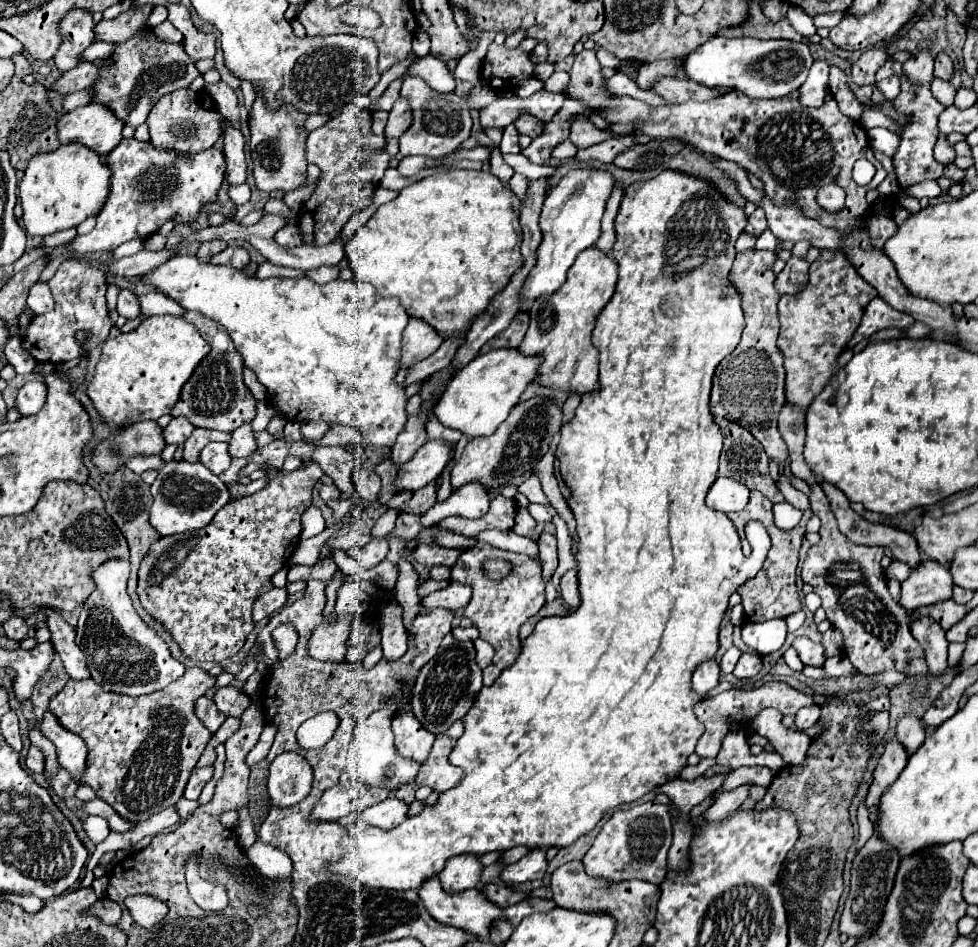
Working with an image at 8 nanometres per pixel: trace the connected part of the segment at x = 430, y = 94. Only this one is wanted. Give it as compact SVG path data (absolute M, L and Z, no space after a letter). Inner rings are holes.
M404 78L402 90L406 98L410 100L412 112L414 112L414 124L400 136L400 154L402 156L430 156L430 158L442 158L454 150L460 148L460 144L470 136L472 130L472 116L466 106L466 102L450 92L450 94L438 94L434 92L422 78Z

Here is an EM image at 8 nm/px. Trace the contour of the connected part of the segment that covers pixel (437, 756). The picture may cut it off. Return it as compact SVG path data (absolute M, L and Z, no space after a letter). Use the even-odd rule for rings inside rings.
M446 734L436 738L436 742L432 746L432 754L418 770L416 782L420 786L430 786L432 790L440 790L440 792L446 792L446 790L458 786L458 782L464 778L464 770L460 766L452 766L448 760L454 744L456 744L456 740Z

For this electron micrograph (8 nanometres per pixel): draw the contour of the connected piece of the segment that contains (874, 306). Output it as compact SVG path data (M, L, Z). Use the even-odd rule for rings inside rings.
M876 296L866 306L864 318L862 318L856 334L852 336L848 348L856 346L864 338L872 336L876 330L882 330L882 328L906 328L912 322L914 322L914 318L910 318L908 314L902 314L900 310L892 310L892 306L888 306L888 302L884 302L880 296Z

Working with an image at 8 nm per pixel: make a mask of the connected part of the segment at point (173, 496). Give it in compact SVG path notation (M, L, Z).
M132 456L126 460L126 466L148 466L158 472L158 478L152 482L152 496L154 504L150 510L150 520L152 526L162 534L162 536L172 536L188 530L198 530L204 528L216 512L230 502L230 492L222 484L218 476L214 476L202 462L186 462L186 460L170 460L164 462L162 456Z

